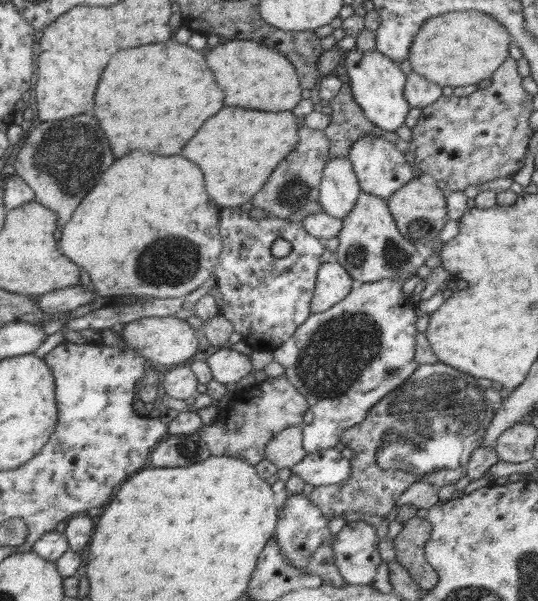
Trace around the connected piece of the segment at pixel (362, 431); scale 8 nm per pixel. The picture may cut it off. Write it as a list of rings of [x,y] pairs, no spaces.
[[[441,362],[417,366],[401,387],[389,392],[367,412],[363,422],[347,428],[339,436],[341,444],[355,451],[349,459],[351,476],[339,484],[315,487],[309,495],[311,503],[328,521],[333,517],[343,517],[347,511],[386,518],[407,490],[411,478],[419,475],[422,475],[419,481],[430,478],[431,483],[440,489],[442,484],[455,483],[465,476],[472,452],[483,444],[483,436],[496,410],[496,405],[486,399],[485,389],[477,383],[477,379]]]

